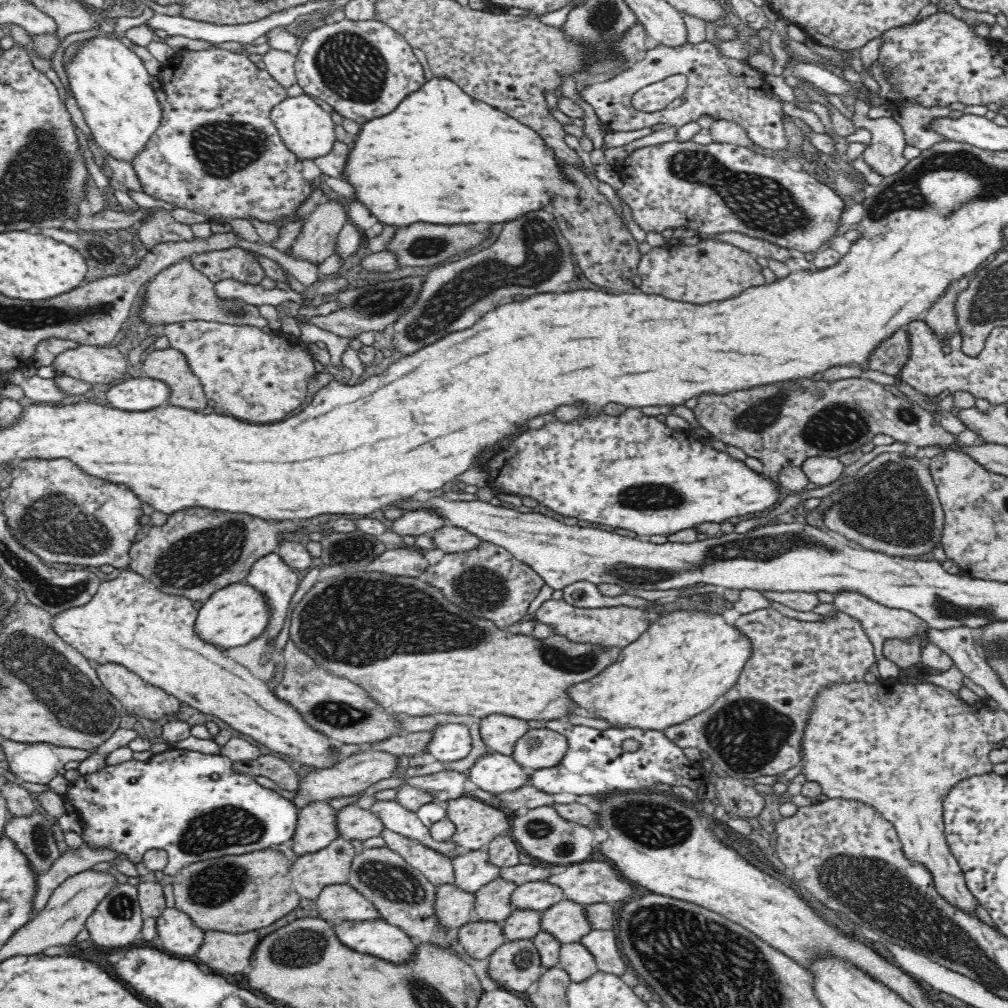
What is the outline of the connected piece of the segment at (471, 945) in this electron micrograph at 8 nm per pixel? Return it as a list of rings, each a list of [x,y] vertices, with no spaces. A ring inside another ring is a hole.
[[[473,919],[459,927],[457,942],[472,958],[488,958],[507,938],[504,936],[502,923],[493,920]]]

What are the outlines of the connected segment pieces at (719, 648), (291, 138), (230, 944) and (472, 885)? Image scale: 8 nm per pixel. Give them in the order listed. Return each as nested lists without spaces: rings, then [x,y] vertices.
[[[698,609],[674,610],[659,615],[640,637],[621,649],[616,662],[600,676],[568,688],[568,696],[578,708],[594,712],[612,724],[663,731],[704,712],[719,696],[726,694],[736,684],[752,651],[748,636],[735,625],[727,624],[721,614]]]
[[[308,95],[288,97],[286,100],[280,101],[280,104],[271,110],[271,121],[276,125],[283,144],[300,161],[314,161],[316,158],[328,156],[337,142],[334,134],[335,124],[330,113]]]
[[[205,931],[204,942],[200,945],[198,956],[200,962],[206,964],[212,972],[243,972],[250,966],[252,952],[260,942],[258,931],[246,932],[246,934],[226,934],[226,932]]]
[[[487,848],[462,851],[452,861],[455,885],[466,892],[475,893],[482,886],[498,878],[501,867],[492,864]]]

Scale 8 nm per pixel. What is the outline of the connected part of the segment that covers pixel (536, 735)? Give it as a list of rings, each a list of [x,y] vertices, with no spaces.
[[[549,728],[530,729],[515,744],[513,759],[530,772],[556,766],[566,754],[567,738]]]

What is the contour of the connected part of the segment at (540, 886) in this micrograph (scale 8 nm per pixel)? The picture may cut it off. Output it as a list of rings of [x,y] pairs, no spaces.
[[[547,880],[530,881],[518,885],[511,894],[513,908],[531,908],[540,913],[564,899],[566,899],[564,891]]]

